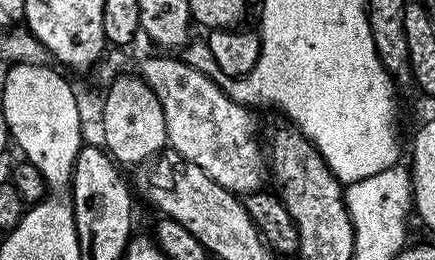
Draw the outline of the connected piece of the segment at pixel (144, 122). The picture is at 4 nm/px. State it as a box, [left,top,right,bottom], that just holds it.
[101,75,167,166]

